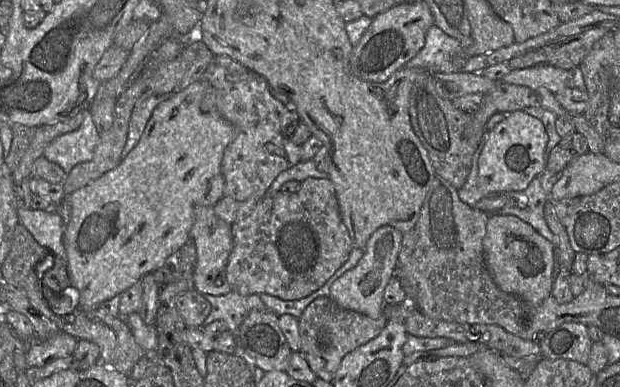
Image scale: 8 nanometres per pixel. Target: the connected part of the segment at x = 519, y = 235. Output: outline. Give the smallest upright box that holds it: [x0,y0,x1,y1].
[483,215,554,306]

